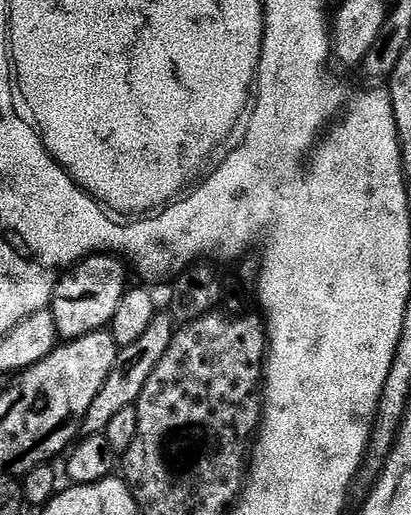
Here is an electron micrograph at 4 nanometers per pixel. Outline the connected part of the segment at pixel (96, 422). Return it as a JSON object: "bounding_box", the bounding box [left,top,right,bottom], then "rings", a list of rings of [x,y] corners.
{"bounding_box":[81,313,175,435],"rings":[[[157,313],[137,341],[118,350],[115,365],[107,381],[103,381],[103,389],[99,389],[99,397],[91,401],[91,409],[87,409],[87,417],[81,422],[81,431],[85,435],[102,434],[107,429],[107,425],[111,425],[111,417],[115,417],[119,409],[127,409],[136,404],[143,393],[143,385],[147,385],[147,377],[151,377],[151,373],[155,373],[155,365],[163,361],[163,353],[167,353],[171,345],[174,330],[175,320],[172,314]]]}

